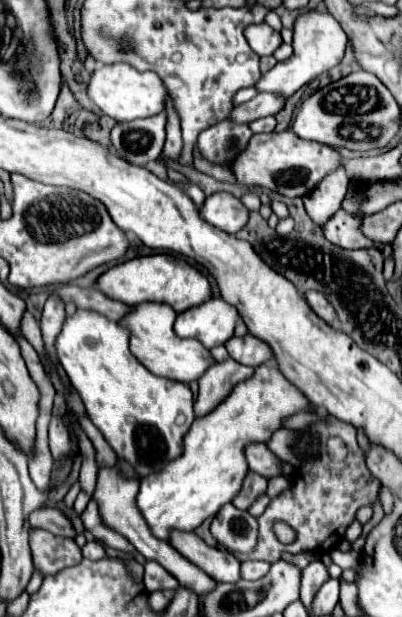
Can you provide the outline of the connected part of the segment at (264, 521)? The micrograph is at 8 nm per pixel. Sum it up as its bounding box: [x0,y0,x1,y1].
[229,415,379,563]

